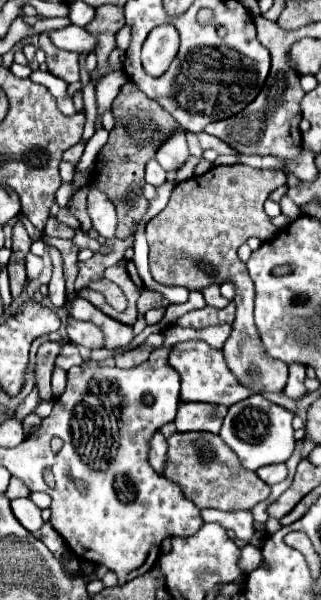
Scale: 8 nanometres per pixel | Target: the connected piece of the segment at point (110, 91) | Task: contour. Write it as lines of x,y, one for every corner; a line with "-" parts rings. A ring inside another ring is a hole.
115,72
115,74
107,74
101,80
97,80
95,84
95,100
97,100
97,122
95,122
95,130
99,130
101,126
101,118
103,114
111,108
111,102
115,100
121,84
127,82
125,72

